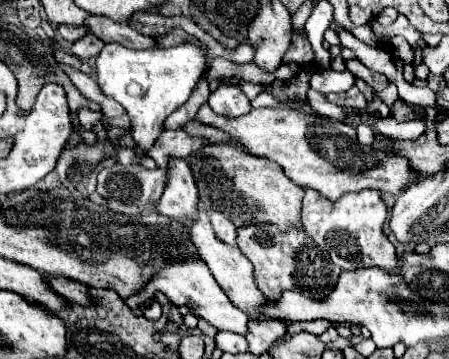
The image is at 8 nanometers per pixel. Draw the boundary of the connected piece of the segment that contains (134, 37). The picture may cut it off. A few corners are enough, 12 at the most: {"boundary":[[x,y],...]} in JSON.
{"boundary":[[87,16],[85,28],[103,42],[117,42],[131,50],[155,46],[153,38],[113,22]]}

